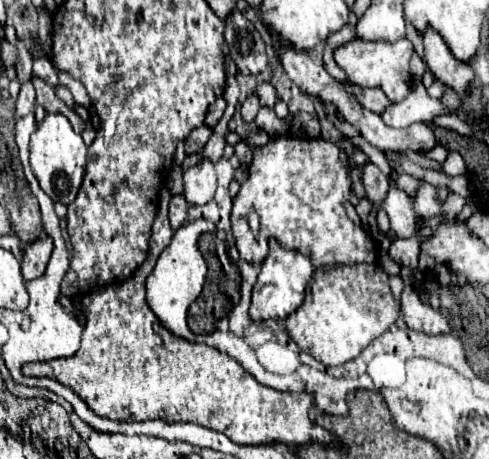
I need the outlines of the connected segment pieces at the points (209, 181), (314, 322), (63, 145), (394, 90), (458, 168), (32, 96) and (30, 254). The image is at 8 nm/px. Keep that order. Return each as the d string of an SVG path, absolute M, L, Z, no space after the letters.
M208 160L184 172L184 198L190 206L202 206L212 200L216 192L216 172Z
M334 264L314 270L304 304L286 318L286 332L300 350L310 352L322 364L340 366L384 334L398 314L400 306L390 294L386 272L378 264Z
M46 114L44 122L36 128L36 132L30 138L30 164L32 172L40 182L40 188L52 196L54 202L62 202L64 206L72 204L76 200L80 184L84 180L86 172L86 152L88 146L84 144L82 136L76 134L62 114Z
M356 38L356 40L350 40L336 48L334 60L346 72L346 76L352 84L358 84L364 88L380 88L388 96L390 102L400 102L400 100L404 100L404 96L408 96L408 92L412 88L412 78L408 72L408 62L410 62L412 54L414 54L414 48L412 48L410 40L406 40L406 38L402 38L394 44Z
M448 152L448 160L444 162L444 172L448 176L464 176L466 174L466 164L458 152Z
M24 82L20 88L20 96L16 100L16 116L26 116L36 108L36 92L32 82Z
M42 234L36 242L32 242L26 250L24 250L24 260L22 260L22 276L26 280L34 280L40 278L48 266L48 260L52 256L52 238Z

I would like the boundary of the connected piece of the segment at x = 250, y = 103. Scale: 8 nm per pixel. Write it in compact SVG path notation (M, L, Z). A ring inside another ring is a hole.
M252 94L252 96L248 96L246 102L242 104L242 118L244 118L246 122L252 122L252 120L256 118L258 110L260 110L260 102L258 102L256 96Z

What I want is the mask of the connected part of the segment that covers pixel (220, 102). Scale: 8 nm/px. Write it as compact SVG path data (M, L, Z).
M220 96L220 98L208 108L208 114L206 114L206 126L214 128L216 122L220 120L220 116L224 114L224 110L226 110L226 100Z

